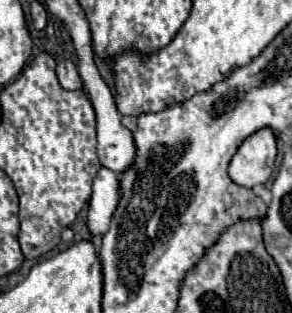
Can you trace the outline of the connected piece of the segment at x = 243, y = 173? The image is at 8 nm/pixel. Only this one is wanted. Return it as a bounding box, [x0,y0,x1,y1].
[228,129,276,189]

